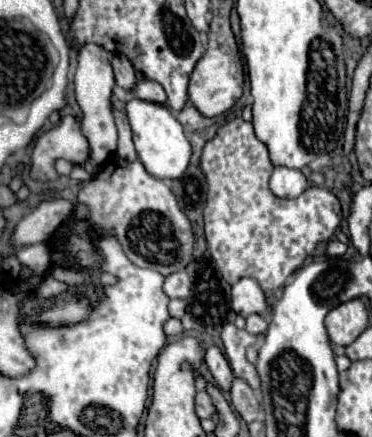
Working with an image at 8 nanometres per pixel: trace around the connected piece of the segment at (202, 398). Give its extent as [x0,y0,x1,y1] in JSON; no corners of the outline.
[195,392,215,418]

